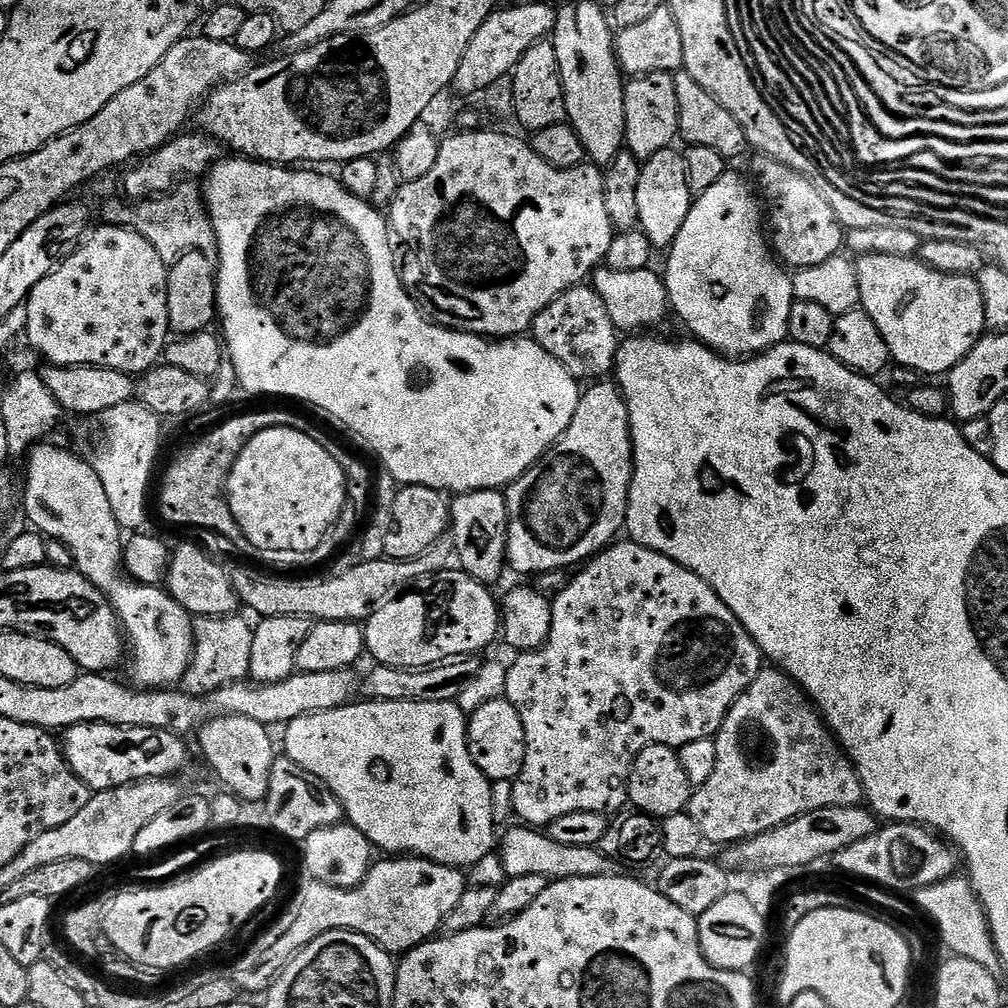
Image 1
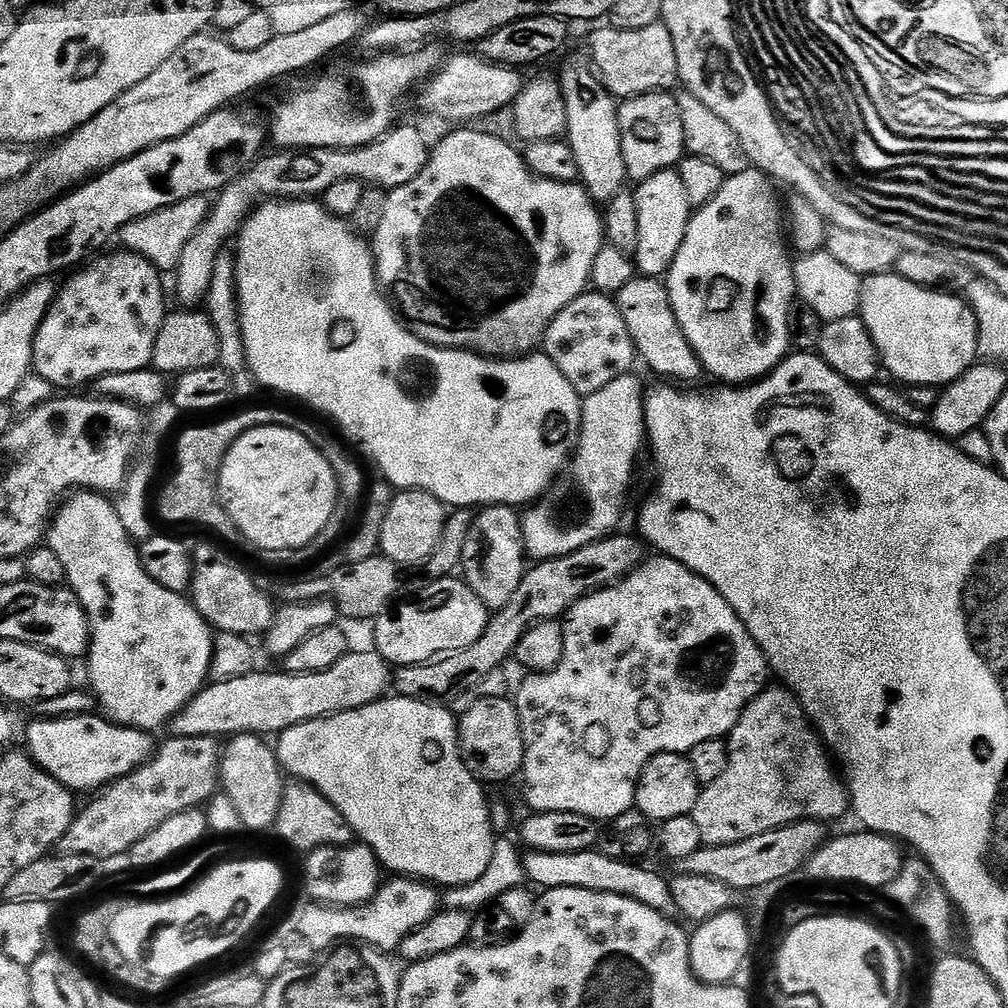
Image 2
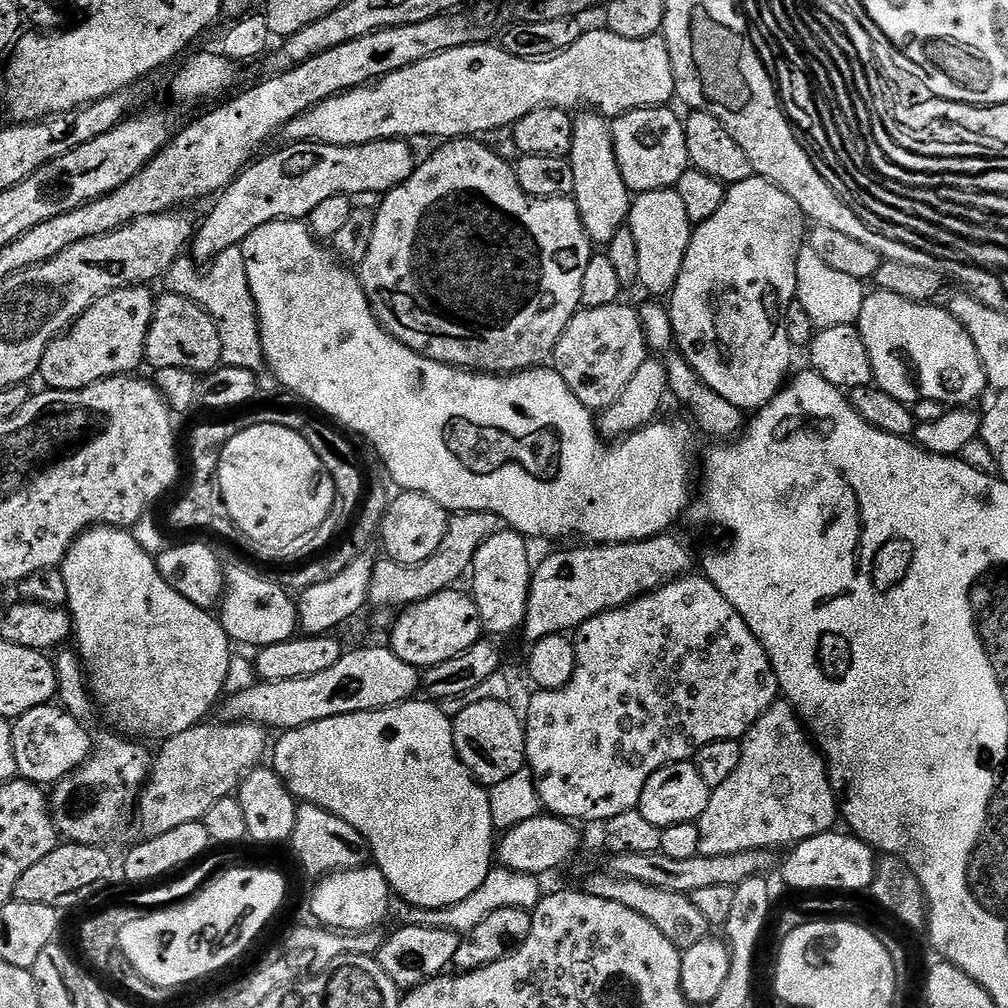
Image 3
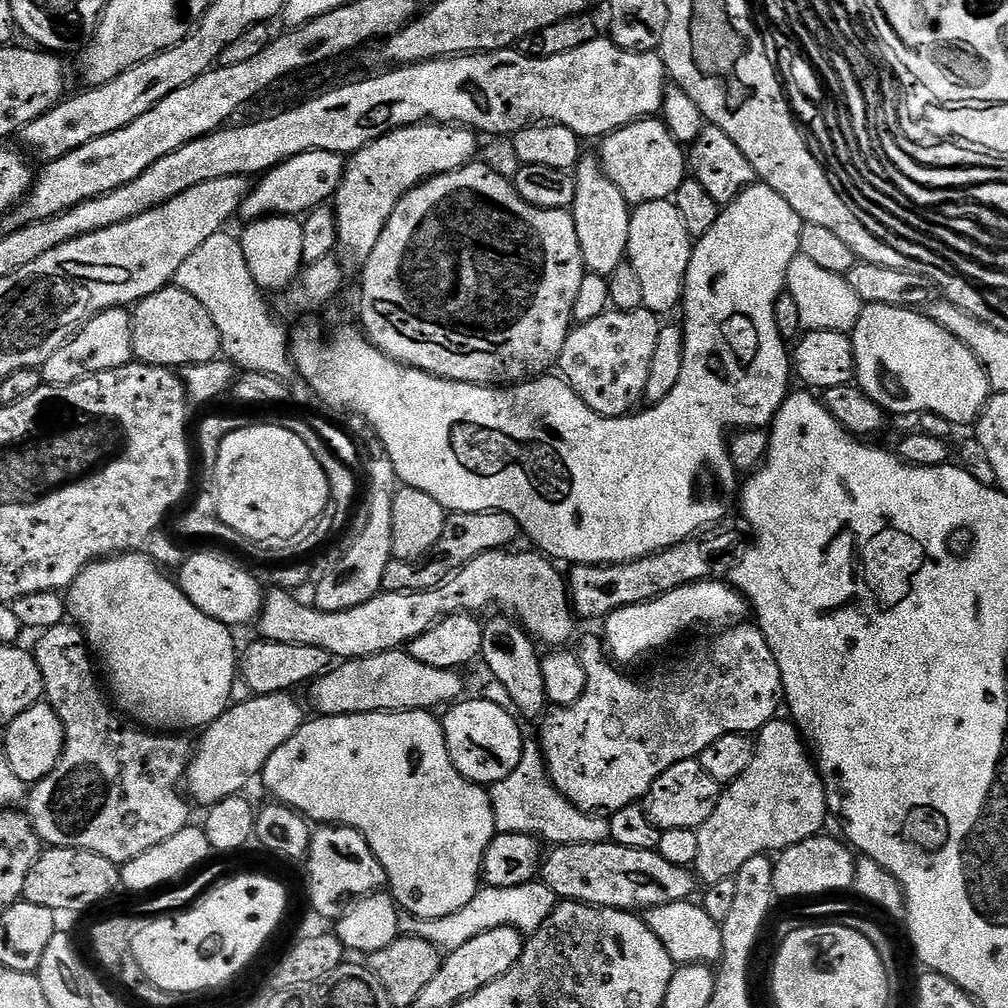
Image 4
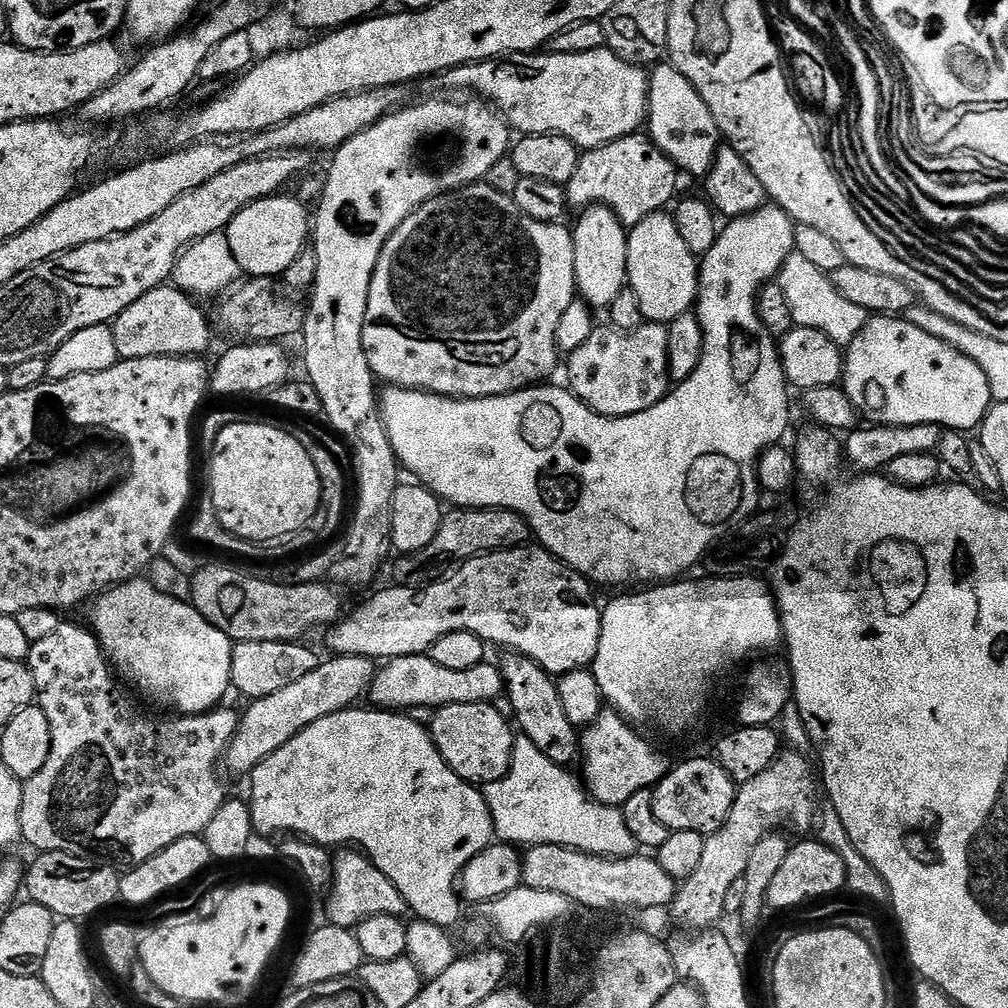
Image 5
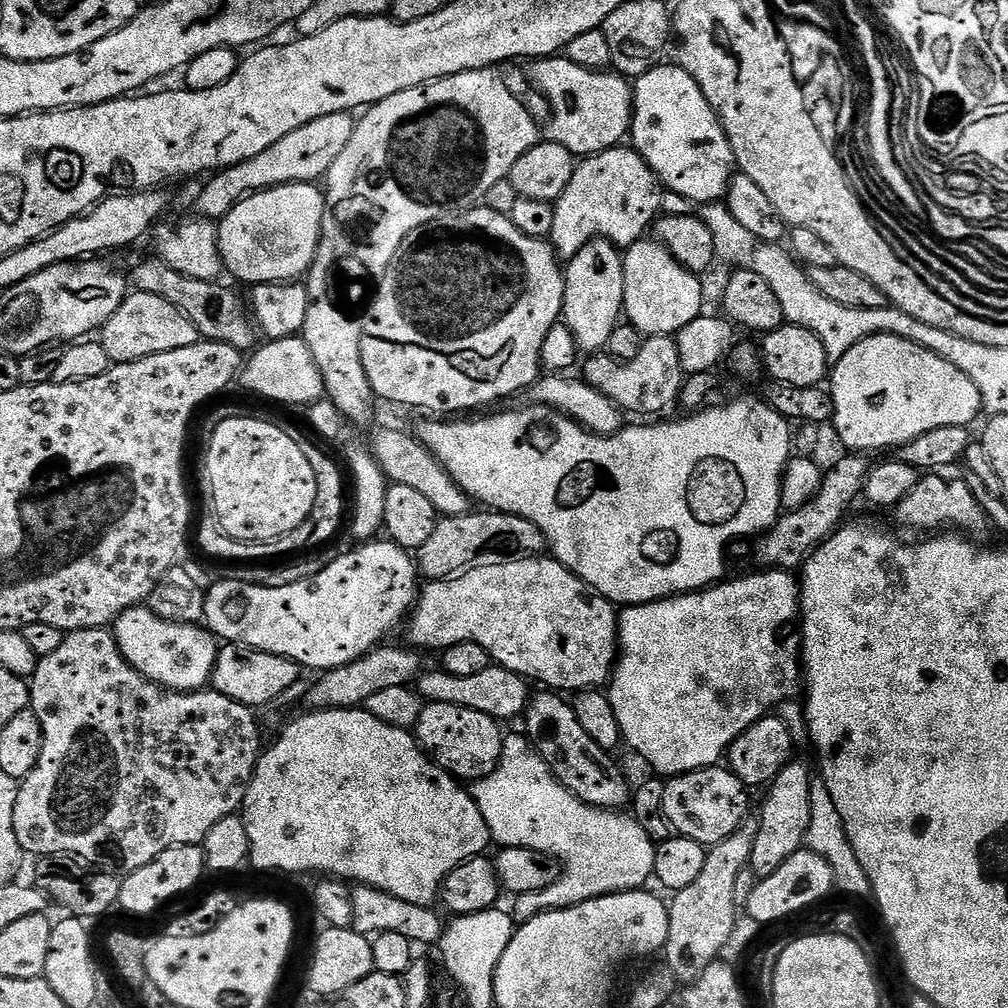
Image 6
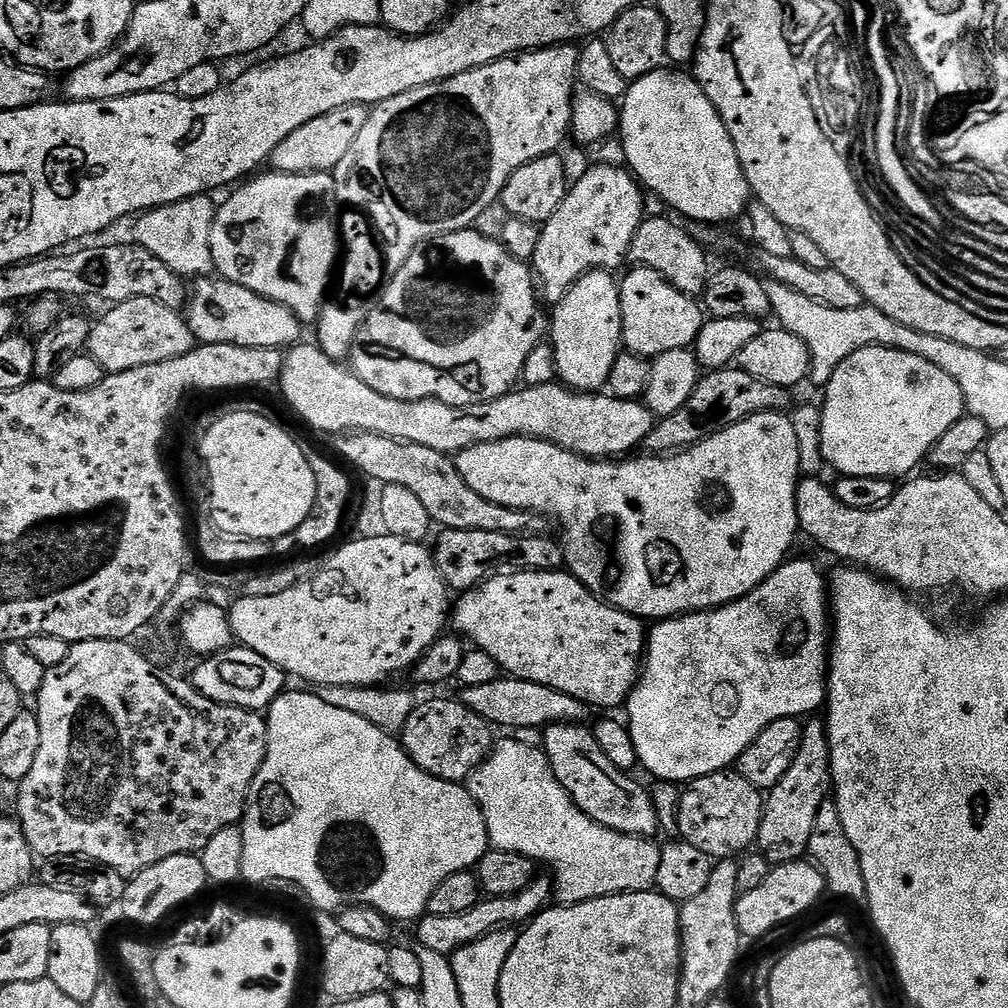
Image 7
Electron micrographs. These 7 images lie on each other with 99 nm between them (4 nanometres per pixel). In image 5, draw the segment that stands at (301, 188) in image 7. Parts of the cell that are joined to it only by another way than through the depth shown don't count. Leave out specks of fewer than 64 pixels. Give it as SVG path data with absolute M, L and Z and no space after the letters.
M277 194L266 196L264 199L246 206L235 218L228 223L227 233L230 248L234 250L234 258L238 258L238 266L241 273L253 276L279 277L285 270L294 263L300 253L305 251L307 242L310 240L310 212L304 209L300 200L295 200L288 194Z

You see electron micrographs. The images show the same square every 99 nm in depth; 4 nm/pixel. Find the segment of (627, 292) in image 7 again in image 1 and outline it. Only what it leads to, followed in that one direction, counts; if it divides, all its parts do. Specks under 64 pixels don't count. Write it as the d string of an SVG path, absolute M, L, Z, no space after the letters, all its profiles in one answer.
M675 147L663 148L649 160L643 161L638 178L638 218L640 228L648 236L653 249L671 248L678 230L682 230L682 222L686 222L686 214L690 214L693 199L694 193L686 178L683 151Z

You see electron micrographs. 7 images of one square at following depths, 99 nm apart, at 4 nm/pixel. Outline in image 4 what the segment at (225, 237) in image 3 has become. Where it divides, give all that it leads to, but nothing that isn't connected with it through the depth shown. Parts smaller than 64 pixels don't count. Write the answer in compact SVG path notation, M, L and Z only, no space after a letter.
M303 152L274 166L251 185L248 195L240 203L239 219L251 222L274 215L296 218L313 208L327 205L342 182L345 163L345 157L335 152Z

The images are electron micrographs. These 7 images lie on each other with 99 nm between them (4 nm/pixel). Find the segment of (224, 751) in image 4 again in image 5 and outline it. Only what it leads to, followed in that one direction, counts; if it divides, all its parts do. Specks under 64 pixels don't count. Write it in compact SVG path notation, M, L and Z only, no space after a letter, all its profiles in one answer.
M333 655L328 659L332 660L325 659L314 670L310 670L310 674L305 674L300 681L293 682L290 686L286 686L283 690L278 690L266 698L253 700L247 705L248 709L243 709L240 718L240 730L232 739L232 745L226 753L227 771L229 768L232 772L251 774L262 761L270 758L270 754L274 754L274 750L286 746L286 742L290 742L290 738L294 738L294 734L306 730L306 726L310 726L335 712L345 712L347 708L359 705L367 697L368 687L374 682L378 671L377 661L365 656Z

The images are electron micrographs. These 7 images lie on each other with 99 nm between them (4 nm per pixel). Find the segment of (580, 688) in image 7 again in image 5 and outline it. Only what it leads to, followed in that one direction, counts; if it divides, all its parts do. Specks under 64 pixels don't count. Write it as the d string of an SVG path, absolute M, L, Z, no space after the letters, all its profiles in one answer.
M525 546L513 548L511 552L489 552L486 556L476 556L472 560L461 564L459 569L453 572L452 575L447 576L446 579L439 580L433 584L426 584L422 588L391 587L374 593L368 602L358 609L353 616L345 615L327 629L329 653L337 656L365 656L377 662L387 662L403 656L423 656L431 653L434 642L438 642L438 638L446 638L446 634L454 634L455 632L469 632L483 640L485 645L492 646L492 644L497 644L498 647L504 648L500 650L516 652L519 656L530 658L535 664L542 666L542 670L546 670L554 678L565 676L567 672L573 672L574 670L591 669L594 658L598 654L599 638L602 634L602 622L600 621L602 608L599 603L596 605L596 596L592 593L594 591L593 585L582 573L575 572L569 564L563 564L560 559L539 546Z

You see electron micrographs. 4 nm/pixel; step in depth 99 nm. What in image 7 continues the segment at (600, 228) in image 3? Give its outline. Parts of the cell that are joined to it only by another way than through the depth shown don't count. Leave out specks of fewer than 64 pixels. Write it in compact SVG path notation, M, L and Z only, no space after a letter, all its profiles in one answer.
M608 270L587 272L558 301L556 313L550 316L550 343L556 351L559 379L577 392L600 392L622 351L622 298L617 277L612 276Z

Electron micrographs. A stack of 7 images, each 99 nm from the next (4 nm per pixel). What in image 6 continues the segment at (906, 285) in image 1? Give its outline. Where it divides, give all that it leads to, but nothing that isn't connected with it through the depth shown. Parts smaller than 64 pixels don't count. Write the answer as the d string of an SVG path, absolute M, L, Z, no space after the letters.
M890 334L862 338L858 346L850 346L850 350L846 350L846 354L842 354L842 358L835 361L831 369L830 391L836 411L831 423L836 424L841 442L852 454L873 454L872 452L880 452L883 448L899 450L914 438L930 430L938 430L938 426L971 425L971 420L982 412L978 386L974 386L974 382L970 382L962 370L950 366L946 358L938 358L938 354L922 346Z

